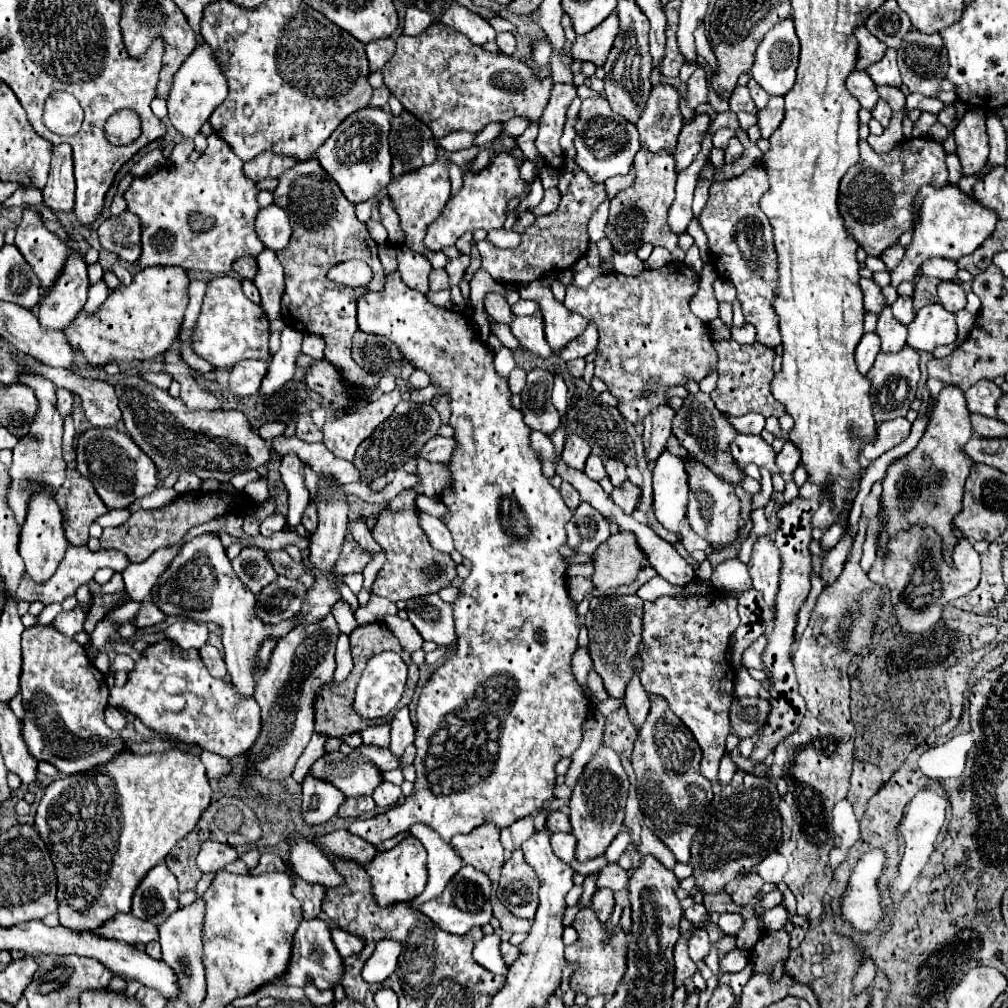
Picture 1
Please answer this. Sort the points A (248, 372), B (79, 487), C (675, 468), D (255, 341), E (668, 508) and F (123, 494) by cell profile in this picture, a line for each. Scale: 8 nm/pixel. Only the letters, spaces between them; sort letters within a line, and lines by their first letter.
A
B
C E
D
F

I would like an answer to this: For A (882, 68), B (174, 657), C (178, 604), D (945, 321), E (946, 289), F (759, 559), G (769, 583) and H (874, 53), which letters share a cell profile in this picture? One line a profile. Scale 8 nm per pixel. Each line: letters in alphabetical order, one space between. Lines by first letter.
A
B
C
D
E
F G
H

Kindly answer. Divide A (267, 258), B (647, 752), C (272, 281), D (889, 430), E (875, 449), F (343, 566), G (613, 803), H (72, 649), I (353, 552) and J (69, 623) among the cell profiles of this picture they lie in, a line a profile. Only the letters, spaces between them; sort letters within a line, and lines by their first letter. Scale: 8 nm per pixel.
A C
B
D E
F I
G
H
J

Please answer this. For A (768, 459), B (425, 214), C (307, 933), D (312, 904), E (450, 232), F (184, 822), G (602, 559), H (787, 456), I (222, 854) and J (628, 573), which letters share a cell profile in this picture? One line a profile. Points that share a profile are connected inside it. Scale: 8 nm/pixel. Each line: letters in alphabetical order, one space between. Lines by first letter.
A
B
C
D
E
F
G J
H
I

